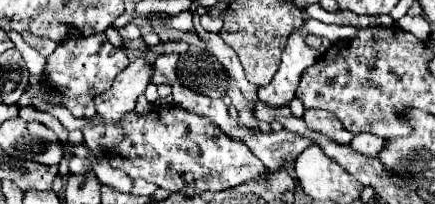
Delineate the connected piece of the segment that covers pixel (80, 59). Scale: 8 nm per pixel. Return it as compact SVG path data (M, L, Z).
M95 34L87 38L61 42L57 50L47 58L45 76L53 84L53 88L61 92L65 108L69 108L73 116L85 118L85 116L95 114L93 98L99 92L109 90L113 78L127 66L129 66L129 58L125 56L125 52L109 44L105 34Z

